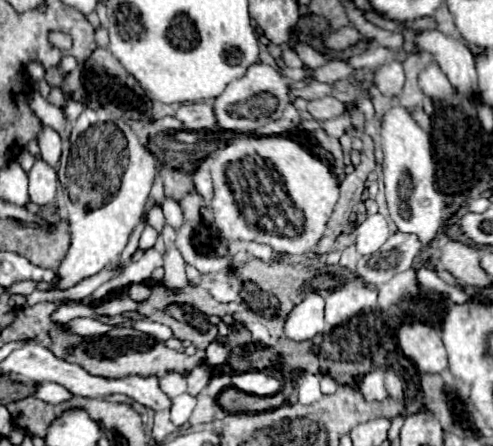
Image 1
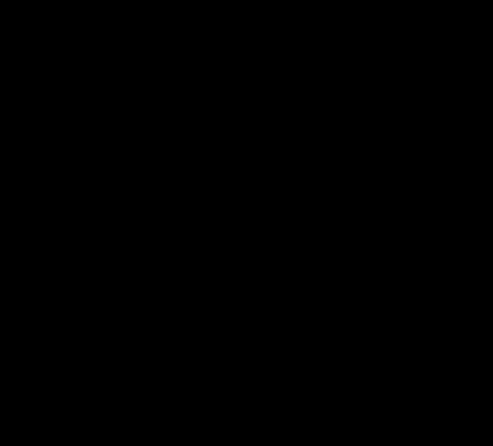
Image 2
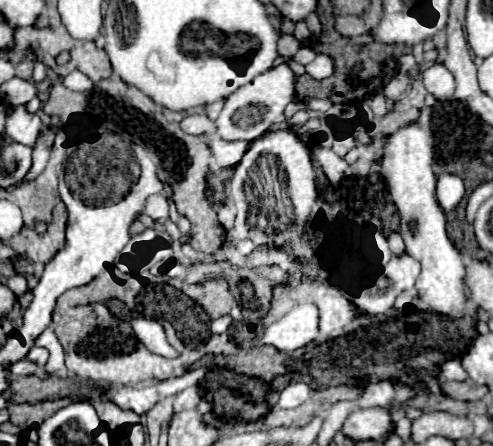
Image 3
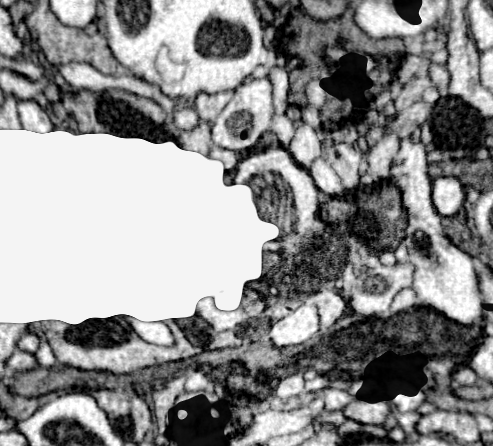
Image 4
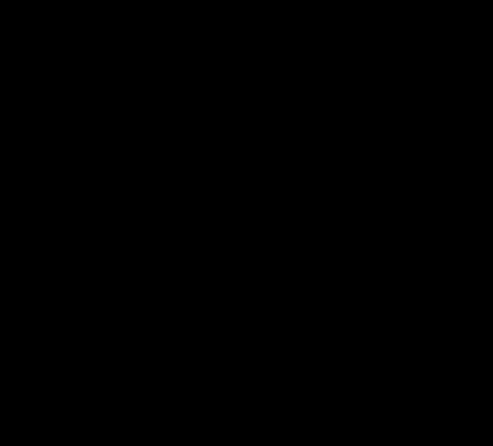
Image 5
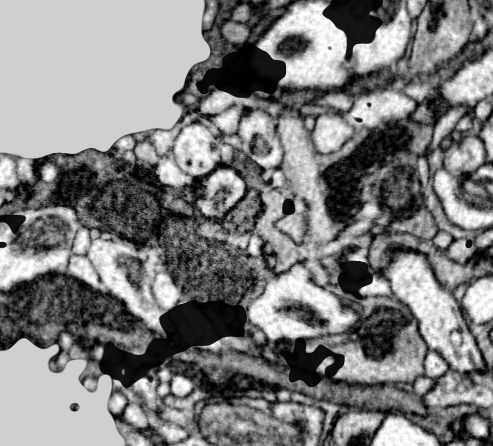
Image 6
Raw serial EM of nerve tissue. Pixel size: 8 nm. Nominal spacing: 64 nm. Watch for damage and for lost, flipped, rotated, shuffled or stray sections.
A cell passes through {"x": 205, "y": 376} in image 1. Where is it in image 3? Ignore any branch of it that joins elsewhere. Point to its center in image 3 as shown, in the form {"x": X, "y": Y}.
{"x": 187, "y": 436}

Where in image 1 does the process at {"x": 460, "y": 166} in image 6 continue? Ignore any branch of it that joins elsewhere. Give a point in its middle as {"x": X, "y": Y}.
{"x": 43, "y": 183}

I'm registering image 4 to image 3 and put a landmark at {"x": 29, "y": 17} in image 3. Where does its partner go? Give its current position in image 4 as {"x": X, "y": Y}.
{"x": 15, "y": 3}

